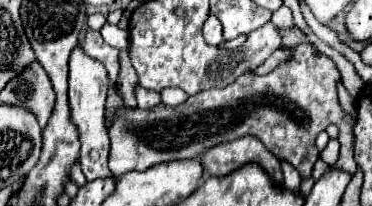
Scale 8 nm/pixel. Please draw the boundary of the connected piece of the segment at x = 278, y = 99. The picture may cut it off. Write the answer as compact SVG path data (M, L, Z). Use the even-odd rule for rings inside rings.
M308 43L294 45L288 51L292 55L286 61L282 61L274 71L270 71L268 75L258 77L254 73L244 73L234 83L230 83L222 89L200 91L198 95L192 95L186 103L182 103L174 109L164 105L164 103L160 103L156 109L150 109L150 111L122 107L120 113L118 113L118 119L114 119L114 125L108 131L110 141L112 141L112 149L110 149L110 171L112 171L112 175L120 177L122 173L144 171L144 169L150 169L158 163L178 161L178 159L196 159L196 161L200 161L202 155L210 147L216 147L220 143L230 143L238 137L254 135L280 161L288 161L300 173L302 179L310 177L314 163L320 157L320 153L314 145L316 135L322 133L328 125L348 125L348 139L354 139L354 135L352 135L354 125L352 125L352 117L338 103L336 85L342 81L342 75L338 71L336 63L330 57L326 57L324 53L316 51L316 47L312 47ZM288 115L290 115L294 139L288 139Z

